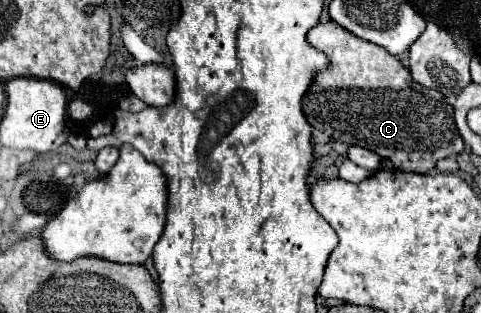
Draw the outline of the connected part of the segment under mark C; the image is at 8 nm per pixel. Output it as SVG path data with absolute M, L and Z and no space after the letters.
M336 22L314 26L308 32L308 42L330 58L328 70L320 72L314 78L312 86L308 88L308 92L302 100L302 108L304 108L306 118L312 124L312 128L322 130L332 140L368 148L368 150L376 152L378 156L394 162L394 168L398 168L398 170L418 172L418 174L426 174L426 172L434 170L434 164L440 158L456 156L464 150L464 142L454 124L452 106L446 102L446 98L440 92L418 86L418 82L412 80L410 72L402 66L402 62L396 56L388 54L384 48L380 48L376 44L360 40L358 36L344 30Z

